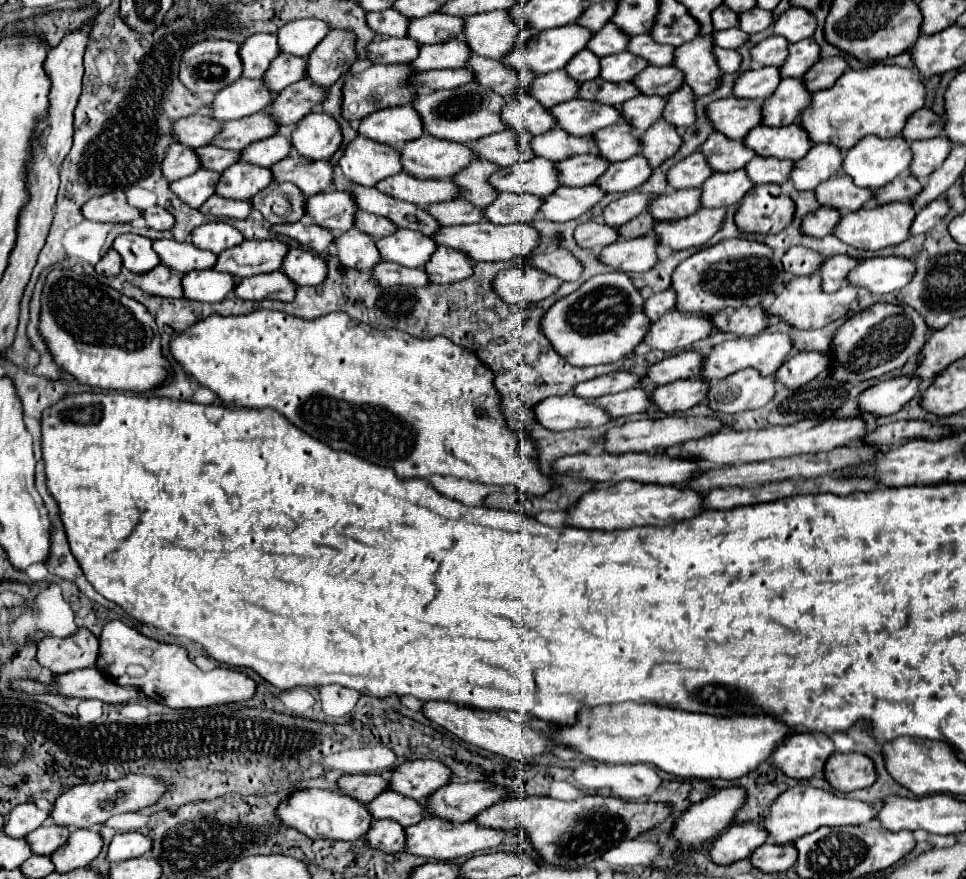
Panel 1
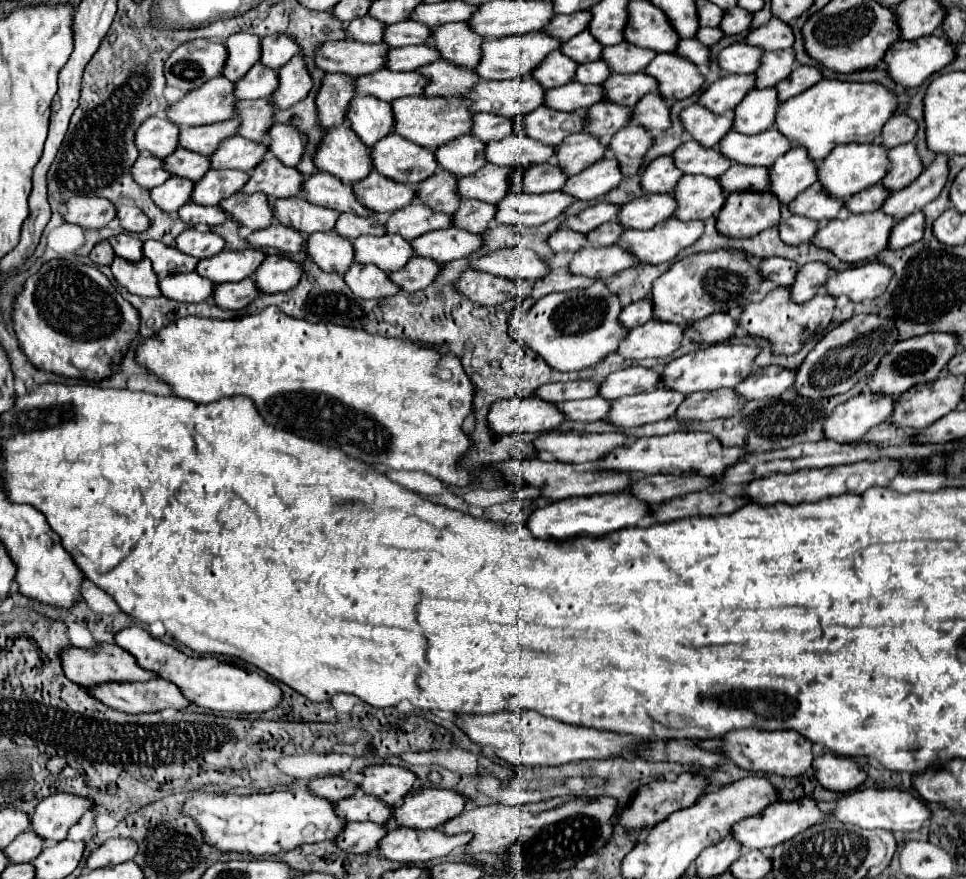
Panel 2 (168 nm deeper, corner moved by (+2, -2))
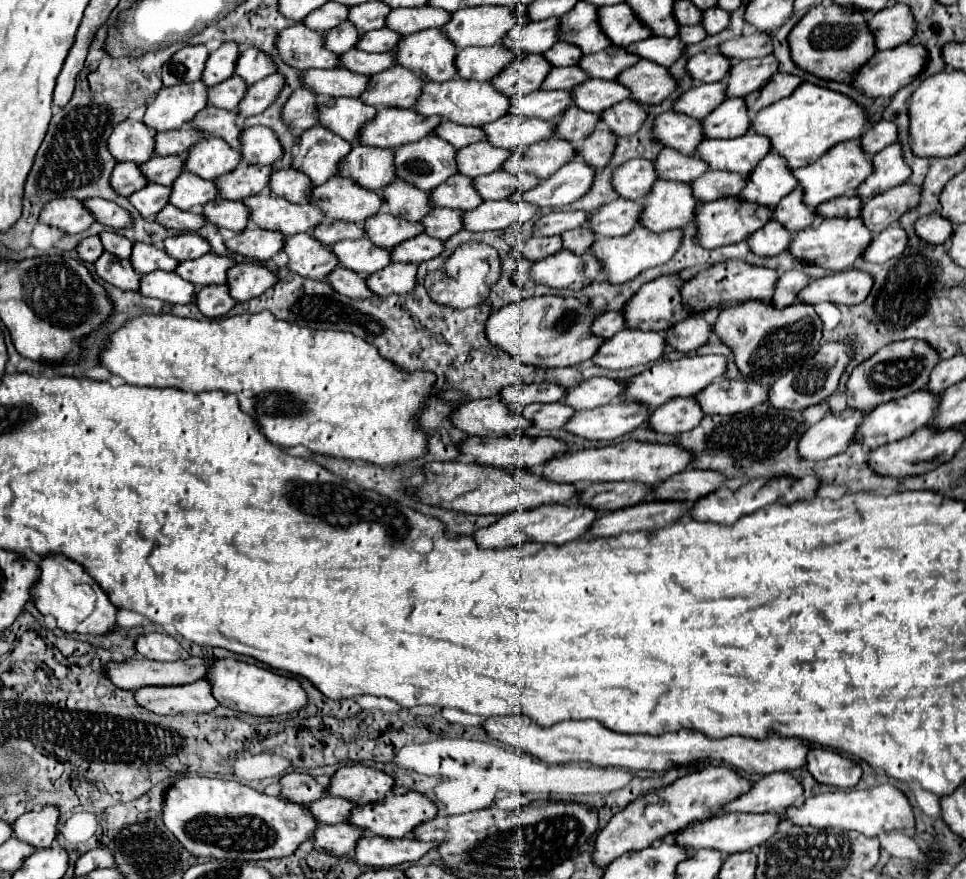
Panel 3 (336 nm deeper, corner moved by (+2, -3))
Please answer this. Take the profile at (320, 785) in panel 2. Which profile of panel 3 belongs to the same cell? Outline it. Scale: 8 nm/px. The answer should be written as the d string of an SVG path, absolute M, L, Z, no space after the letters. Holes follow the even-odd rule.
M290 772L284 774L280 780L280 796L296 802L296 804L310 804L310 800L316 800L318 796L326 794L326 786L318 784L310 774L300 774L300 772Z

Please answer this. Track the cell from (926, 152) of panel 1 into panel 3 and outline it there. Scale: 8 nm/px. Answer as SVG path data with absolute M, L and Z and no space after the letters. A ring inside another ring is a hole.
M898 142L886 146L878 154L874 154L870 160L872 160L874 170L856 188L856 196L860 196L862 200L868 200L870 196L878 196L878 192L886 192L898 184L904 184L912 174L912 170L902 158L902 150Z

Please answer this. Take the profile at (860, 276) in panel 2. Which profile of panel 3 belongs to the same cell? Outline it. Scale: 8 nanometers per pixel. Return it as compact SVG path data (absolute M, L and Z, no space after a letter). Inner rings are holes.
M844 270L812 280L800 294L798 300L806 304L834 302L834 304L858 304L866 300L874 278L860 270Z

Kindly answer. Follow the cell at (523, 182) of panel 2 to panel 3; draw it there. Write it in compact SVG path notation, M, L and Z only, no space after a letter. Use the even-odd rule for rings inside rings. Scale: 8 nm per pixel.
M490 172L484 176L476 176L472 186L484 200L504 200L510 198L518 190L526 190L538 184L534 176L510 176L508 172ZM492 194L492 196L486 196ZM500 194L500 196L494 196Z

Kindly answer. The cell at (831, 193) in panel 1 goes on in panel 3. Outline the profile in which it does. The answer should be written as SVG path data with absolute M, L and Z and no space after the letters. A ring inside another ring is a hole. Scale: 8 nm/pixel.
M796 188L772 208L770 220L782 224L788 232L798 232L812 224L814 212L812 212L812 208L802 204L802 190Z

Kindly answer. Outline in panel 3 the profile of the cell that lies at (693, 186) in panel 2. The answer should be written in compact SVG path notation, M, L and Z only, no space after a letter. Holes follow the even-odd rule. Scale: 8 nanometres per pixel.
M656 180L642 200L640 226L650 232L666 232L692 222L696 200L690 196L688 184Z

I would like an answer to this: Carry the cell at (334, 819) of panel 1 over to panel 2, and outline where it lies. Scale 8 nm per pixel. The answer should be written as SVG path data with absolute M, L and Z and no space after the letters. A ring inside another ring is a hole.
M308 789L296 791L274 791L258 795L208 795L192 793L192 799L184 805L184 815L198 821L204 831L206 843L222 851L254 853L254 855L274 855L280 851L290 851L302 843L318 843L326 839L336 839L344 827L346 819L336 815L334 805L314 795Z

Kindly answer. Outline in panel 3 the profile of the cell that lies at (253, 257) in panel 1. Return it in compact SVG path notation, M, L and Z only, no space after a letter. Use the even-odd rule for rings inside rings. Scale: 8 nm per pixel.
M212 252L196 258L196 260L184 260L176 266L176 274L184 280L192 282L194 286L206 286L206 284L224 284L226 282L226 268L230 268L234 262L224 256L216 256Z

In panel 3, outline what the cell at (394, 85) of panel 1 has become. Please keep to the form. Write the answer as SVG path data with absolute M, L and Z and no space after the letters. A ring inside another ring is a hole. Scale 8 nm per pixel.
M298 88L292 92L292 96L282 106L282 120L292 130L306 130L318 124L318 116L314 112L316 96L308 88Z

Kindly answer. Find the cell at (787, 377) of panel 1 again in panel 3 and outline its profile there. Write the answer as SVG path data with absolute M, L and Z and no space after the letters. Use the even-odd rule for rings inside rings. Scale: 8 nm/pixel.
M718 378L700 390L694 398L704 414L738 414L766 400L766 388L752 380L726 380Z

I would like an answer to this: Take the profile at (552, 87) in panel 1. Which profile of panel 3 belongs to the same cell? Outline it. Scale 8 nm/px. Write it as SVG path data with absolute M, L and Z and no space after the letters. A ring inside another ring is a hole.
M448 80L442 84L426 82L422 86L422 94L414 104L414 112L420 116L440 116L444 120L464 124L464 126L482 126L488 120L498 120L504 116L510 100L492 88L490 82L474 82L474 80Z

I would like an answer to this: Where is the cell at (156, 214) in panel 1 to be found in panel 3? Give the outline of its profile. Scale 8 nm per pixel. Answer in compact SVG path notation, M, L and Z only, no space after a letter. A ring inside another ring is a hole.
M86 198L86 200L82 200L82 204L94 216L96 222L110 226L114 230L120 230L130 222L130 214L114 202L108 202L102 198Z

